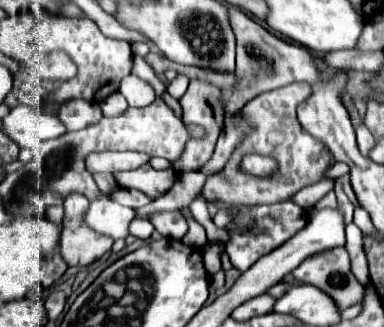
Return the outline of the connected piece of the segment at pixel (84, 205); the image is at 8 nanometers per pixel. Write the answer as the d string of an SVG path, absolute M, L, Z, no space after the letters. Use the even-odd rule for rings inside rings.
M68 194L68 198L64 200L64 230L62 230L62 240L60 240L60 256L64 258L68 266L80 266L80 268L90 266L104 252L108 252L110 246L114 244L112 238L102 236L82 224L82 216L86 210L88 210L88 198L82 194Z

